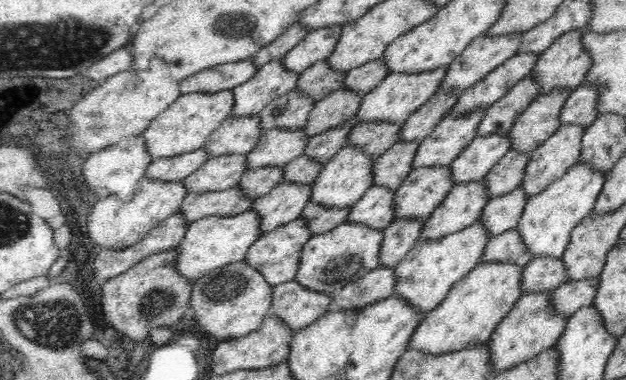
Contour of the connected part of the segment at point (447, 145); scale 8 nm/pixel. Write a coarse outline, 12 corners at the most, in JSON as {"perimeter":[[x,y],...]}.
{"perimeter":[[486,108],[446,115],[421,141],[414,170],[448,166],[477,136]]}

